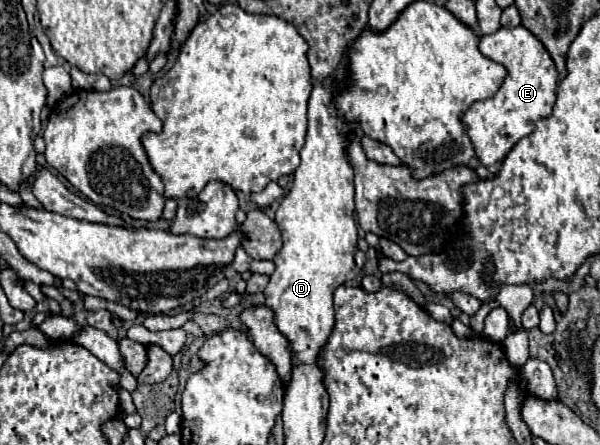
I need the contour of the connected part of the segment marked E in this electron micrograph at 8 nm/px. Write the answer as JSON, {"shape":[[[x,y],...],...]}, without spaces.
{"shape":[[[523,25],[513,29],[501,27],[491,35],[483,35],[479,39],[479,51],[487,59],[507,69],[507,77],[501,89],[491,99],[473,103],[469,111],[463,115],[463,125],[473,143],[475,157],[481,161],[481,165],[493,167],[511,151],[511,147],[519,139],[535,131],[537,121],[551,115],[559,75],[543,43],[535,39],[535,35],[527,31]]]}

